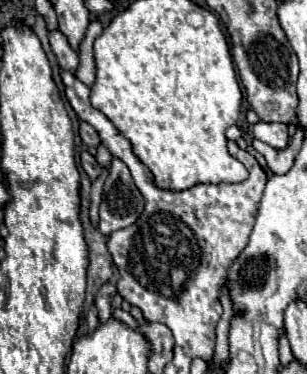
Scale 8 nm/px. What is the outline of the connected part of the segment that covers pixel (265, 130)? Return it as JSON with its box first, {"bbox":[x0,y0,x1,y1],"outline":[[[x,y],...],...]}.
{"bbox":[253,122,289,148],"outline":[[[257,122],[253,126],[253,134],[255,138],[259,138],[261,142],[273,146],[273,148],[287,148],[289,144],[289,132],[287,126],[281,122]]]}

